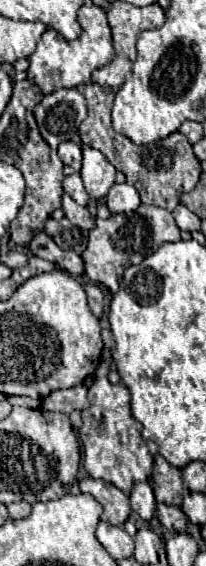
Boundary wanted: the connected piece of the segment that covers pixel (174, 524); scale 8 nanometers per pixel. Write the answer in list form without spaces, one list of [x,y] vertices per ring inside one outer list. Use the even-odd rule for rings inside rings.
[[[158,504],[156,506],[156,518],[162,522],[162,526],[166,530],[174,530],[174,532],[182,532],[188,526],[188,518],[184,516],[184,512],[178,506],[166,506],[166,504]]]

